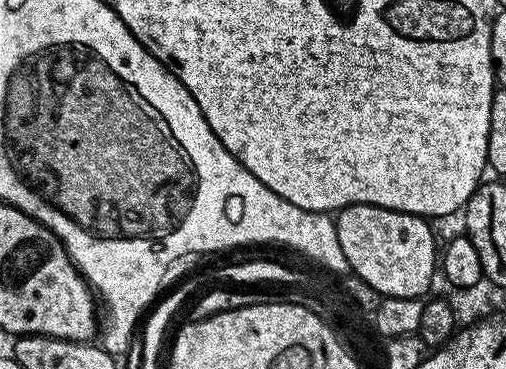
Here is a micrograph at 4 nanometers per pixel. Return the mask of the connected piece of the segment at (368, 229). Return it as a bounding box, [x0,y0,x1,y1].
[334,204,437,298]

